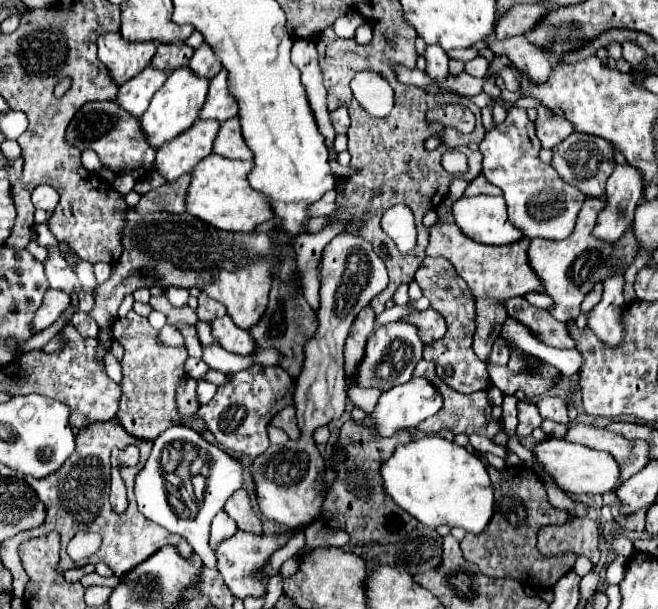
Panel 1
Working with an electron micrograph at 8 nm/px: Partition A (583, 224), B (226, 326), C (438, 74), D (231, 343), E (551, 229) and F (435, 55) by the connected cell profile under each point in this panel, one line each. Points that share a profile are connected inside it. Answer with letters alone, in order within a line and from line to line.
A
B D
C F
E

